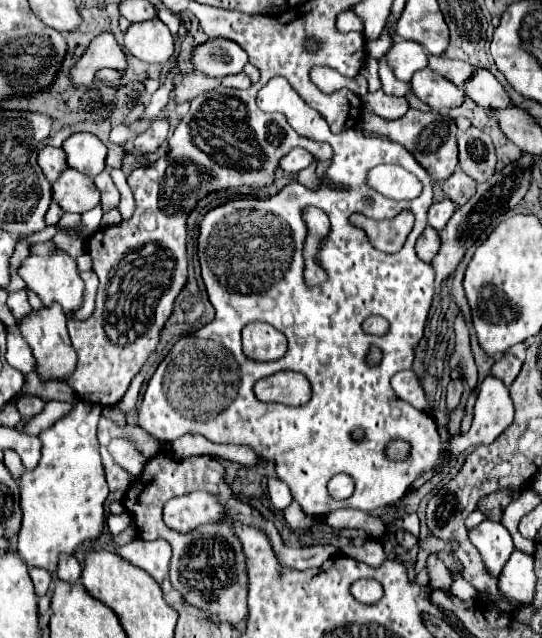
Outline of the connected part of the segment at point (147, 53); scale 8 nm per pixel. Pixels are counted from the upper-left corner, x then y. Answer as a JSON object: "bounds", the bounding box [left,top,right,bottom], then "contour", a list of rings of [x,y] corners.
{"bounds":[125,20,175,64],"contour":[[[147,20],[129,26],[125,48],[147,64],[165,64],[175,52],[175,42],[161,20]]]}

